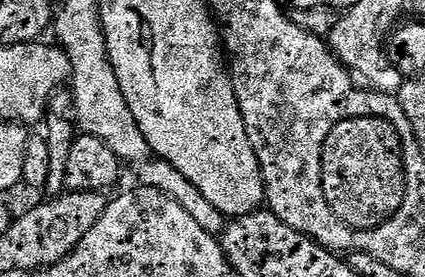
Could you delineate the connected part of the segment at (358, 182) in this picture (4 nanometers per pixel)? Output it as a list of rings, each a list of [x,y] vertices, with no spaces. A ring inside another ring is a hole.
[[[373,115],[345,118],[337,122],[321,147],[321,183],[336,221],[357,231],[374,230],[383,225],[402,206],[406,194],[405,163],[398,130],[386,118]]]

